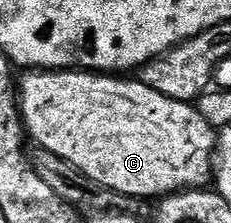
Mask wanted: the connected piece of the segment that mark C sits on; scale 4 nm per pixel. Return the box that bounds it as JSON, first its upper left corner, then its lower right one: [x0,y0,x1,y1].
[19,70,215,200]

